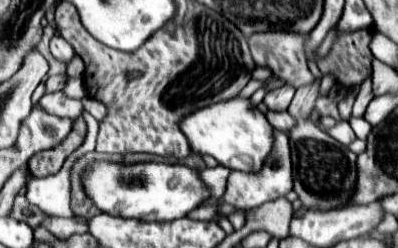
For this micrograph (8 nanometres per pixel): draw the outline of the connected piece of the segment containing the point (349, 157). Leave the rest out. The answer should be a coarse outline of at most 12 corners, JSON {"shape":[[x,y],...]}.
{"shape":[[319,82],[289,114],[293,190],[303,208],[335,210],[357,188],[357,156],[311,112]]}

